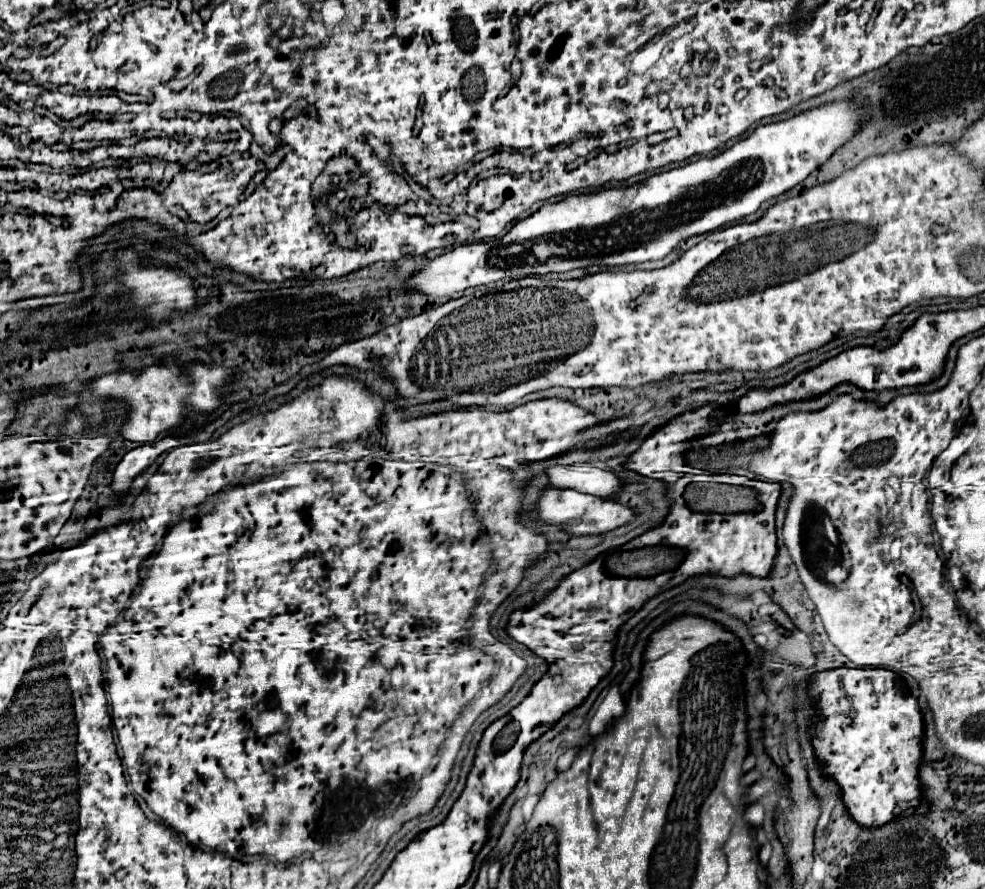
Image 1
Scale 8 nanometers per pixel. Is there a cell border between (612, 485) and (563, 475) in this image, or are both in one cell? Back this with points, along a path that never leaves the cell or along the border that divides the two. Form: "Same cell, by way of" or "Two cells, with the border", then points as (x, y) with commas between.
Same cell, by way of (588, 477)

